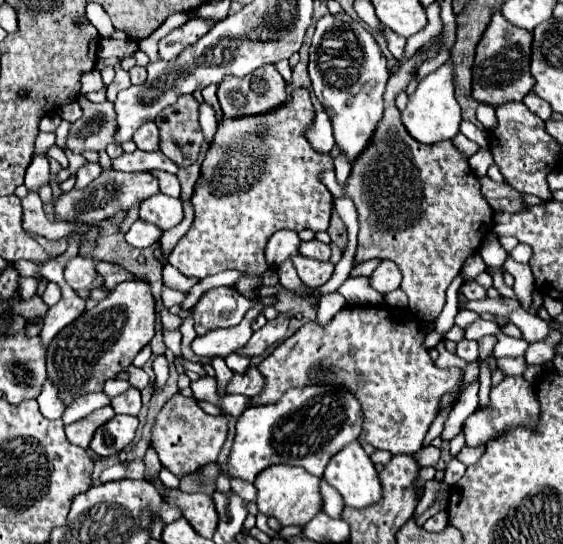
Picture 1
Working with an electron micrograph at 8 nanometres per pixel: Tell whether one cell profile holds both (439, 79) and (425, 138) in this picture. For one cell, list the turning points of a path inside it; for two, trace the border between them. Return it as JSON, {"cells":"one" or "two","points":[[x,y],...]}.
{"cells":"one","points":[[431,122]]}

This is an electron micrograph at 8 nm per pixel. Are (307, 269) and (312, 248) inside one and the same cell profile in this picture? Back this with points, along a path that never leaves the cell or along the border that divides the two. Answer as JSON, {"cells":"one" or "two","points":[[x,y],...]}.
{"cells":"two","points":[[299,253],[314,260],[328,261]]}

